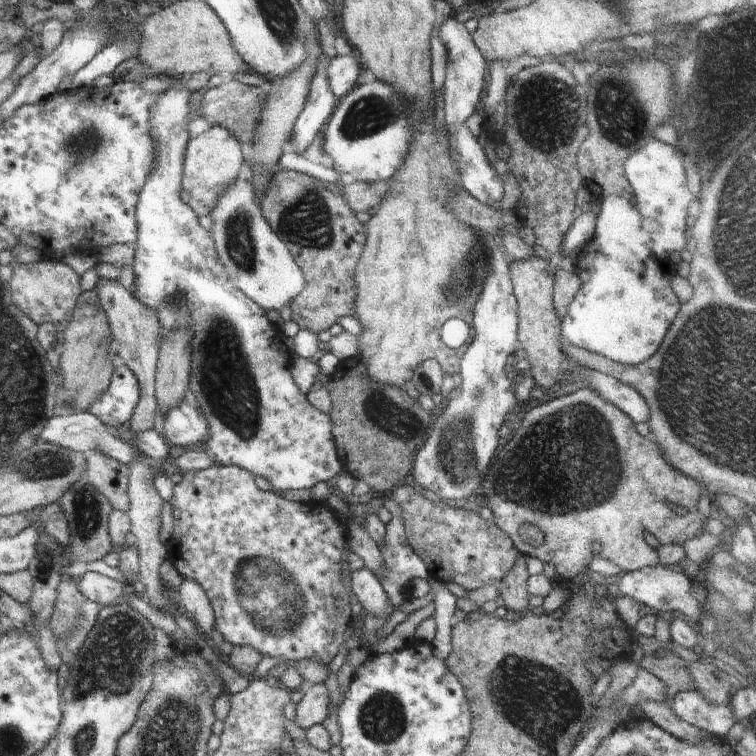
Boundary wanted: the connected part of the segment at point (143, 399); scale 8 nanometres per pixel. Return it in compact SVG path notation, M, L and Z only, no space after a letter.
M100 278L96 285L99 302L110 324L117 359L134 374L139 385L139 402L130 418L133 431L159 429L158 407L155 400L155 371L159 352L159 321L152 308L135 298L116 280Z

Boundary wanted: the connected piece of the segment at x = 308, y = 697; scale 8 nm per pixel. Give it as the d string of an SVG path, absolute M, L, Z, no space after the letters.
M324 683L305 687L302 700L296 705L296 726L307 731L312 726L322 725L329 716L330 690Z

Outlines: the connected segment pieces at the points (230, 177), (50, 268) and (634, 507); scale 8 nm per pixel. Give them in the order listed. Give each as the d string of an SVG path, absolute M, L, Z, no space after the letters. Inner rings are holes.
M212 125L204 133L193 134L186 146L181 186L188 193L188 205L198 216L210 216L225 187L243 173L245 148L230 129Z
M45 255L42 260L31 264L22 264L14 259L10 266L13 269L12 278L7 282L11 300L17 308L25 313L37 326L51 323L67 326L72 322L73 310L82 296L81 277L66 264L60 263L54 257Z
M586 386L574 387L574 392L571 394L554 398L546 404L530 408L524 414L522 424L516 430L514 438L506 446L504 446L503 439L498 454L494 456L483 480L484 482L480 486L484 486L488 507L494 513L494 523L512 540L513 546L518 552L522 556L535 557L543 564L551 563L559 578L569 580L572 580L582 570L588 569L589 564L594 559L605 559L614 563L620 567L621 573L657 566L659 565L657 549L661 545L676 544L681 546L685 541L699 534L704 524L704 519L697 512L697 503L701 497L700 483L687 476L686 473L674 469L651 436L642 437L637 432L634 422L619 407L609 404L593 389ZM524 524L536 526L544 534L544 542L540 546L530 546L524 542L524 538L520 536L520 528L524 528Z

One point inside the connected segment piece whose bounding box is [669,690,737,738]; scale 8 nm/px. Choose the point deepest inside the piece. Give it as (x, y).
(717, 721)

